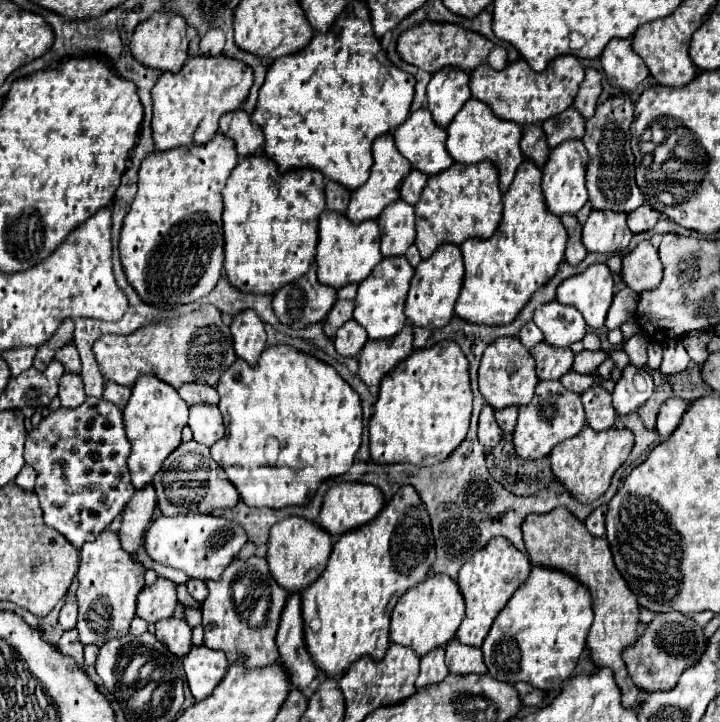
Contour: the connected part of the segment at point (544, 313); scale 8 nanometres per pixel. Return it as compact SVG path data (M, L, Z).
M557 300L551 304L543 304L537 308L533 322L541 328L545 336L545 344L555 346L555 348L565 348L571 346L573 342L583 340L587 334L587 324L573 306L559 304Z

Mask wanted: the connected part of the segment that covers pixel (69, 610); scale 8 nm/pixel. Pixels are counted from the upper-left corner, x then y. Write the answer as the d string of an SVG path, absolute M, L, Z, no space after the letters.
M65 602L59 614L59 624L63 630L71 630L77 624L77 602Z

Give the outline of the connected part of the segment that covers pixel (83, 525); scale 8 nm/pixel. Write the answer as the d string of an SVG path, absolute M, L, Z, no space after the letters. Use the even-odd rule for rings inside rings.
M87 398L79 408L59 408L41 420L37 428L27 434L25 460L37 472L35 492L39 496L45 524L61 532L75 548L93 542L111 522L119 516L133 496L133 486L127 470L129 440L123 428L123 414L117 406L103 398Z

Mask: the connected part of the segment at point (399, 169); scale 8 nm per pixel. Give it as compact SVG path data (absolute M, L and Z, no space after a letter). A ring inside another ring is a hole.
M385 134L385 136L379 136L375 142L373 142L373 166L371 166L371 176L369 180L359 186L357 190L351 192L351 204L345 212L345 216L353 222L353 224L361 224L365 220L377 220L381 210L385 206L389 206L391 202L399 200L401 198L401 192L399 192L399 186L401 182L405 180L405 176L411 172L409 168L409 160L405 160L405 156L401 156L401 152L397 152L395 148L395 142L393 142L393 136L391 134Z

